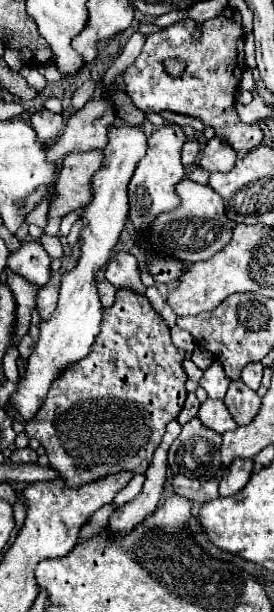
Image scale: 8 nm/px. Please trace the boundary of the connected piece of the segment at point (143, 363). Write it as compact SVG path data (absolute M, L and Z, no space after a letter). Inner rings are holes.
M120 288L116 292L114 306L102 310L102 330L90 356L70 366L52 384L42 408L24 424L24 434L28 438L36 438L46 448L50 466L56 468L72 486L88 484L100 476L122 470L144 474L164 436L166 424L172 422L184 406L186 374L182 370L182 360L184 352L172 344L170 328L150 306L148 298L128 288Z

